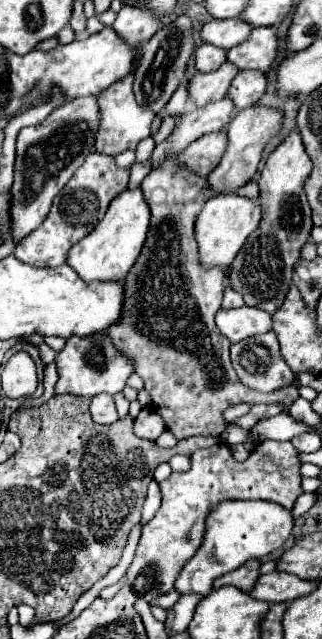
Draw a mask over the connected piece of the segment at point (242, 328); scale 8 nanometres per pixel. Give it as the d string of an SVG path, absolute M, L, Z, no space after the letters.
M256 307L220 309L216 315L216 325L230 343L236 343L252 335L268 333L272 329L272 317Z

